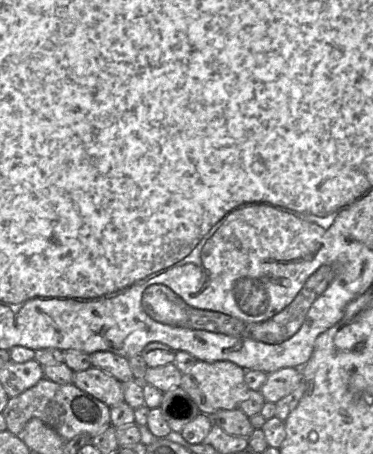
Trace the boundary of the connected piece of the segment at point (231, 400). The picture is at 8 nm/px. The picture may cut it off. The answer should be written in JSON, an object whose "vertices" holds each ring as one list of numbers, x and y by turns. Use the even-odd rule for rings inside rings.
{"vertices":[[197,361,182,374,180,387,194,400,200,413,212,415,219,410,239,408,240,402,250,390,245,382,245,372,242,367,230,361]]}

